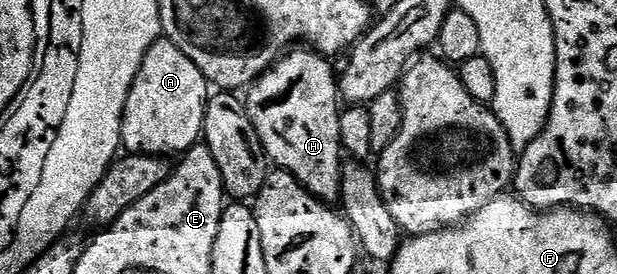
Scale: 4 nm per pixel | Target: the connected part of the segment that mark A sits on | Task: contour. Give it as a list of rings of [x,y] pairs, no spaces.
[[[161,36],[146,52],[130,87],[120,137],[123,149],[128,154],[183,155],[201,141],[209,97],[210,83],[198,64],[178,44]]]

